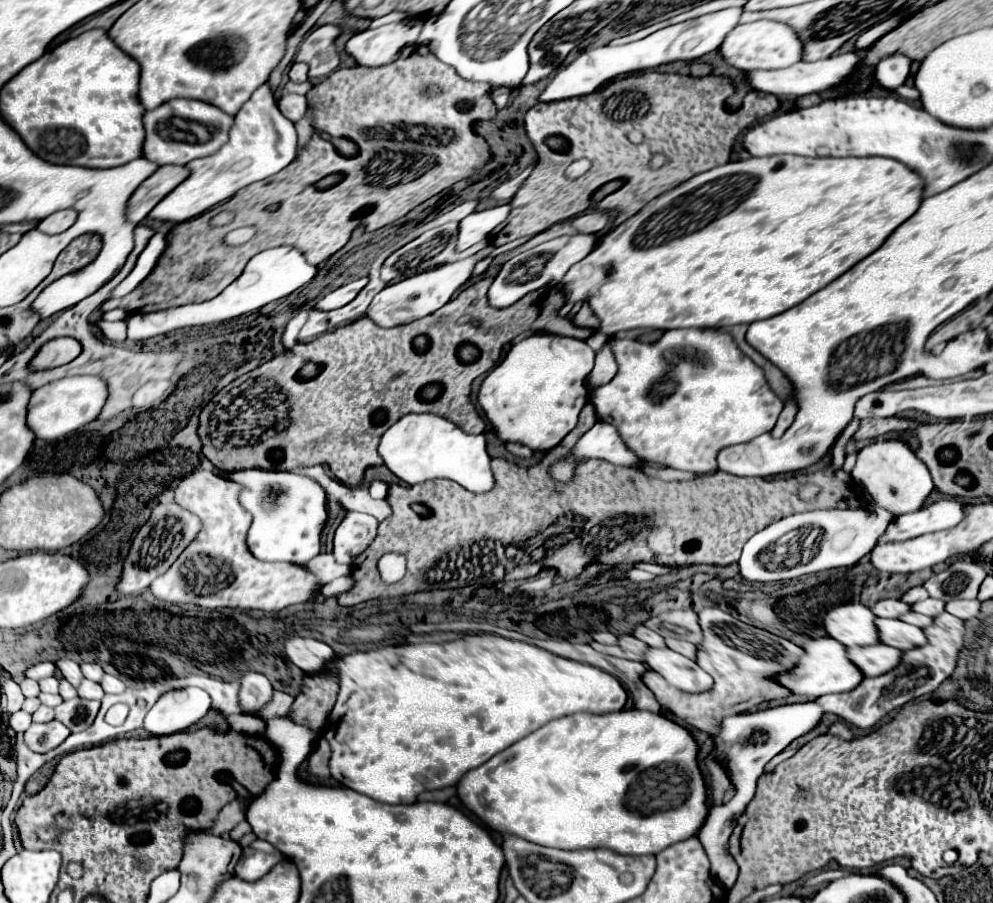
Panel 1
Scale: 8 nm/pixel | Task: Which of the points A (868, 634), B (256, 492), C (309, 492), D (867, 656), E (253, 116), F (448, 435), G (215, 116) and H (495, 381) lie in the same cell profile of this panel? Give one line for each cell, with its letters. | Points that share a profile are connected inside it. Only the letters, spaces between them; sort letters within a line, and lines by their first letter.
A
B C
D
E
F
G
H

